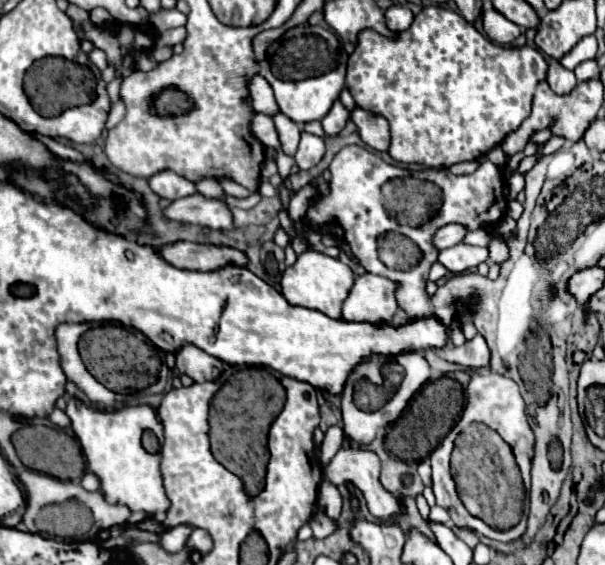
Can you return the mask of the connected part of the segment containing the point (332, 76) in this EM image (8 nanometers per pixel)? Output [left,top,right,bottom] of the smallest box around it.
[260,25,348,123]

